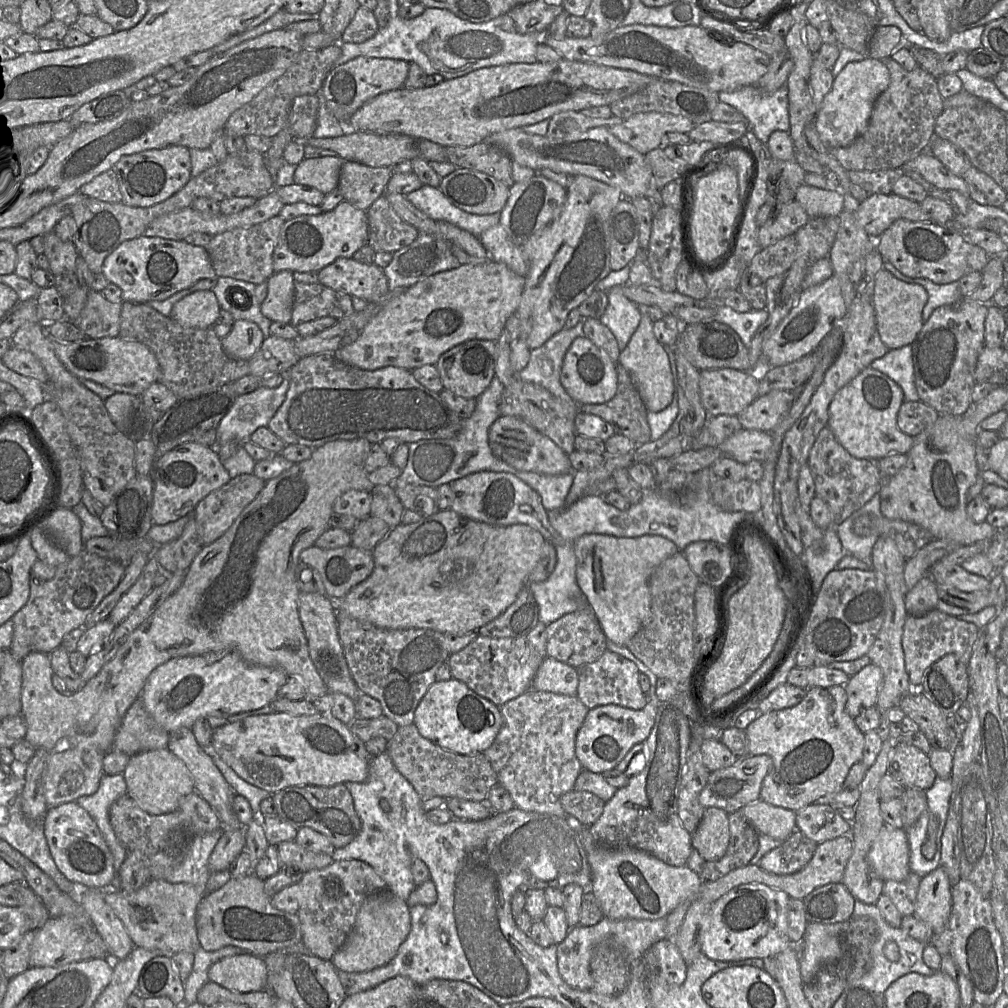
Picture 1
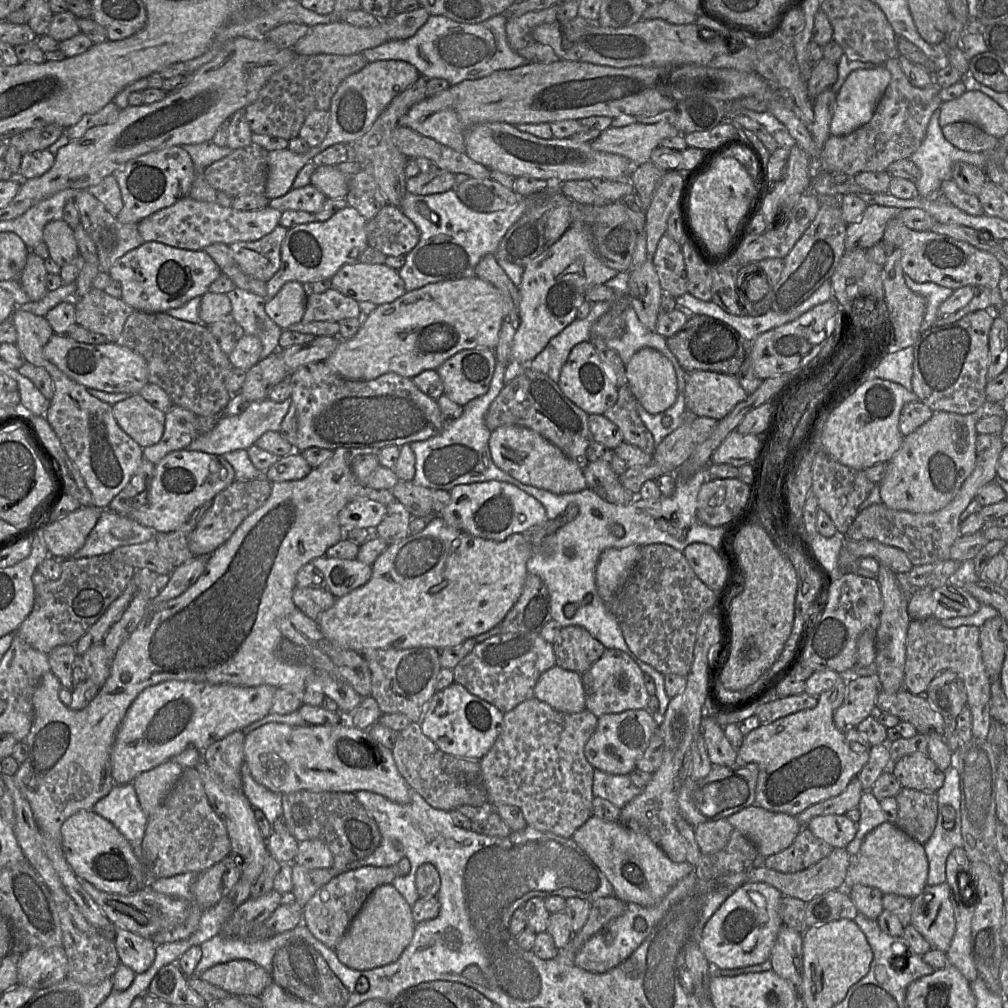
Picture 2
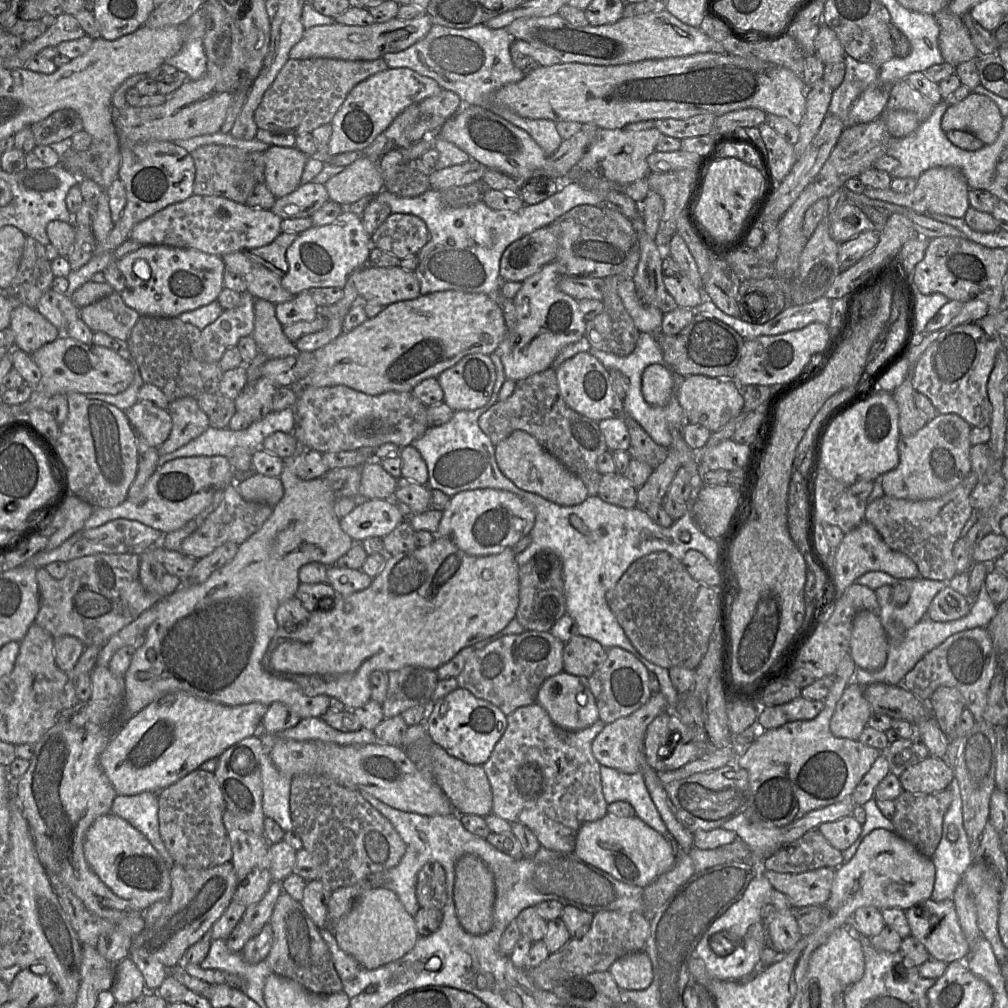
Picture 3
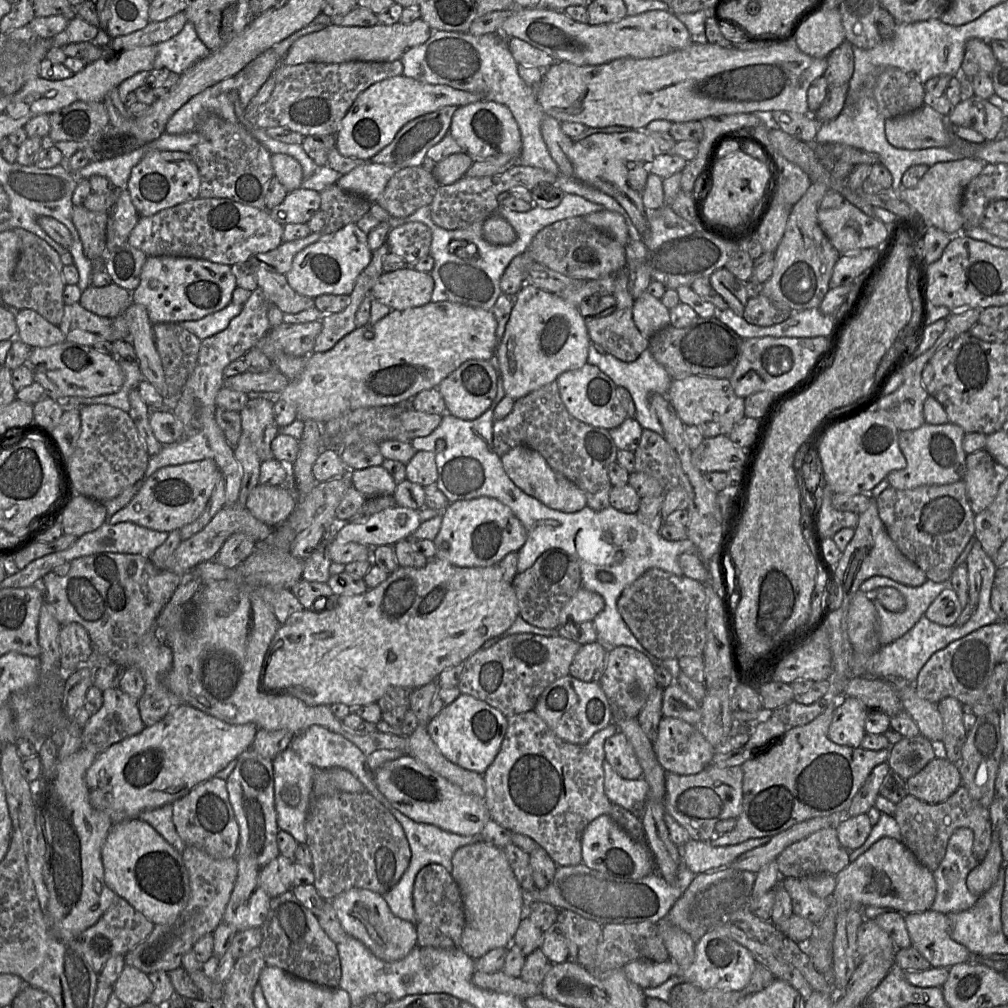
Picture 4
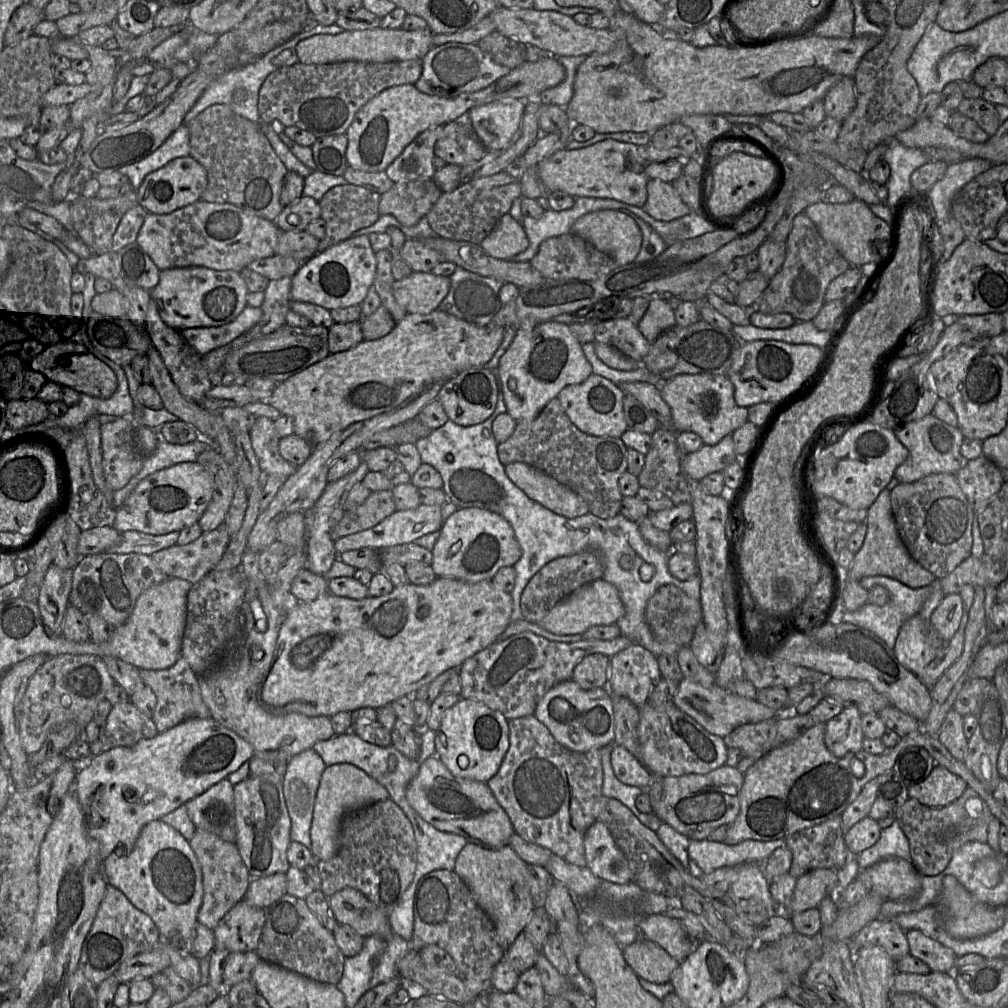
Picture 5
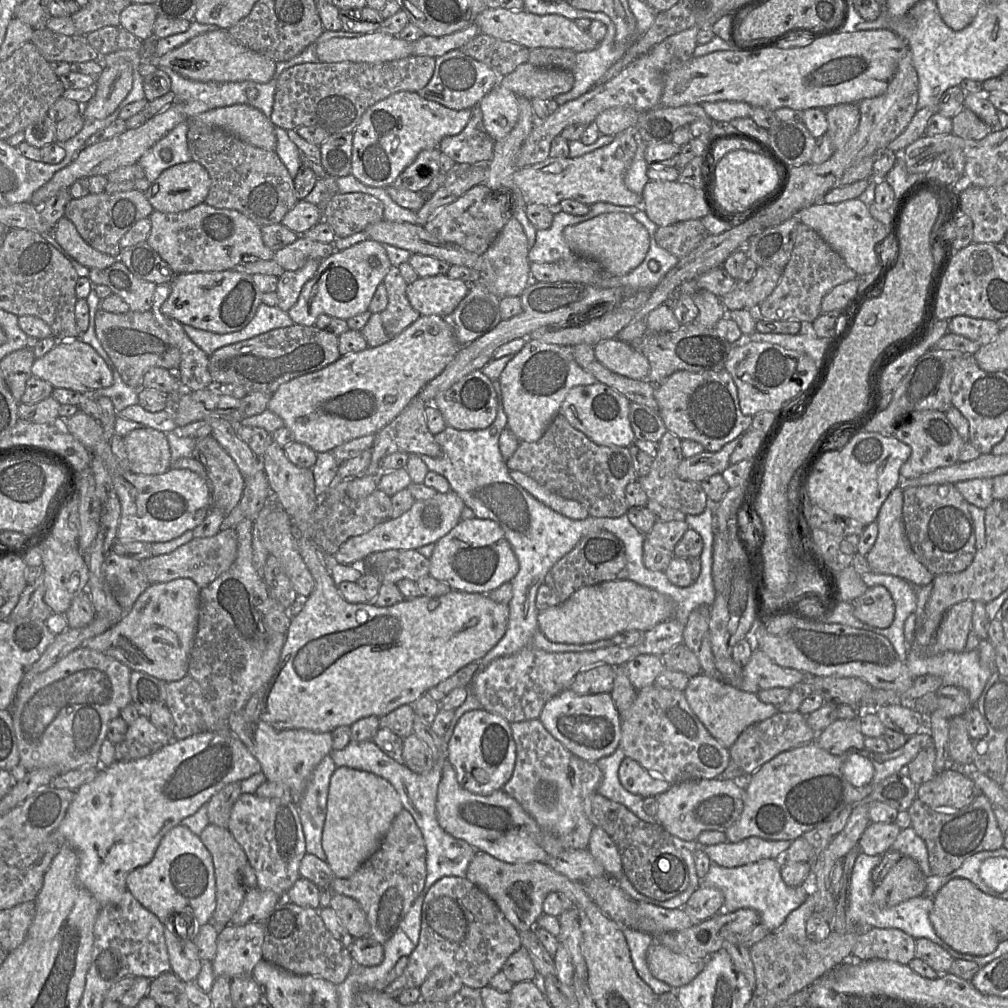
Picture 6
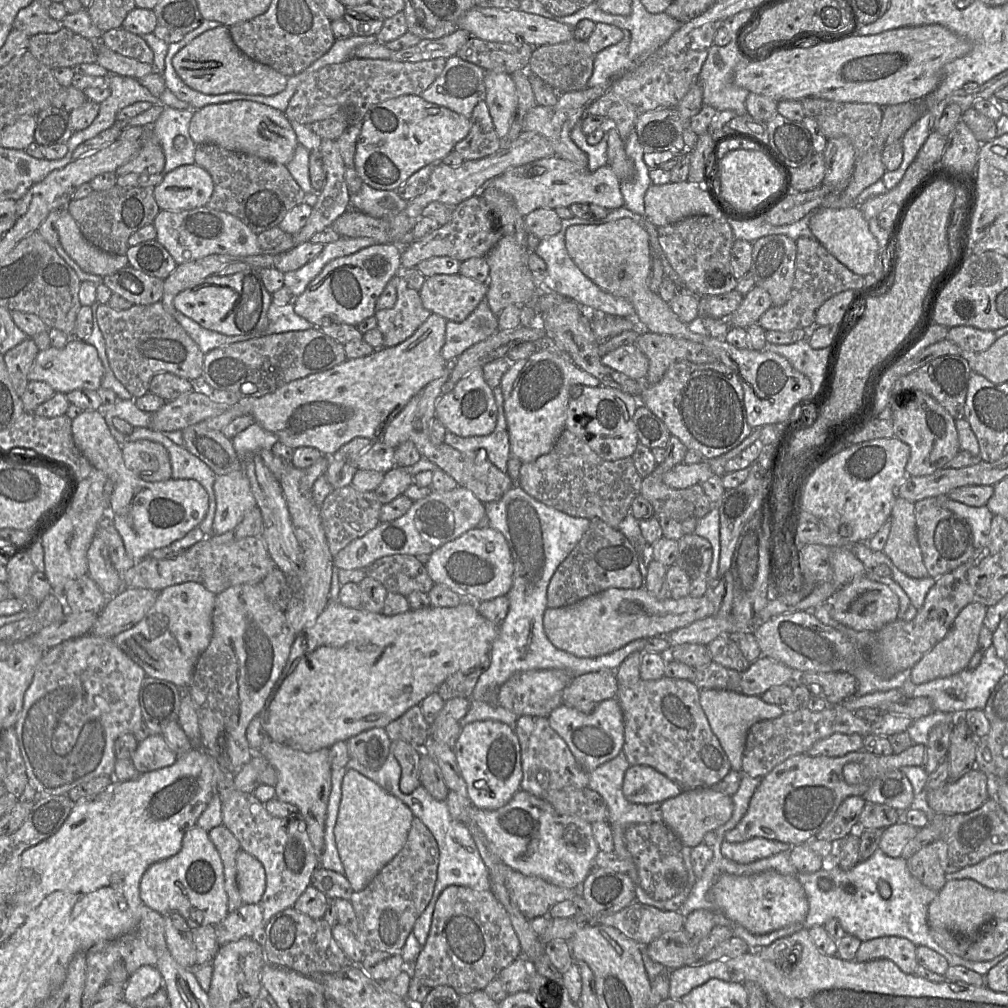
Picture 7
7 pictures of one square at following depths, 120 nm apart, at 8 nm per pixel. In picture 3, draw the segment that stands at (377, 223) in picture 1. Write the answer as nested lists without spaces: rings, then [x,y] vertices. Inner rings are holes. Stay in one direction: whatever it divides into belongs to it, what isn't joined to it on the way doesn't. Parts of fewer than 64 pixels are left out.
[[[391,213],[370,236],[371,244],[400,260],[417,256],[429,240],[426,223],[412,214]]]

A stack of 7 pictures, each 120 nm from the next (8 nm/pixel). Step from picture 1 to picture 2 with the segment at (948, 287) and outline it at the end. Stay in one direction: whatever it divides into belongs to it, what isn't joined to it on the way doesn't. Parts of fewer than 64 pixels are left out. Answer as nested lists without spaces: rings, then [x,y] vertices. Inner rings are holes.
[[[904,273],[906,285],[914,293],[921,295],[926,300],[926,309],[920,325],[919,335],[937,320],[937,312],[940,305],[953,294],[952,289],[942,287],[933,282],[917,283]]]

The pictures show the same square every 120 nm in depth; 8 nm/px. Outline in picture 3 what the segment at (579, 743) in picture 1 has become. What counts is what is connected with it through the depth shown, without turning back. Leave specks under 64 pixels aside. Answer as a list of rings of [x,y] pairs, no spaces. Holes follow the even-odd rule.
[[[661,693],[652,694],[650,699],[631,715],[606,724],[592,743],[592,753],[600,765],[614,768],[626,774],[634,774],[641,769],[641,753],[649,724],[661,713],[668,710],[668,703]]]

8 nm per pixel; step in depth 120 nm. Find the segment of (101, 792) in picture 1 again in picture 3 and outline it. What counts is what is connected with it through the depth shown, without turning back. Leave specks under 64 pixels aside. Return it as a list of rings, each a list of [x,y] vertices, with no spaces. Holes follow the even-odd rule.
[[[141,792],[135,795],[116,795],[110,813],[116,815],[141,832],[169,866],[173,860],[159,833],[158,793]]]

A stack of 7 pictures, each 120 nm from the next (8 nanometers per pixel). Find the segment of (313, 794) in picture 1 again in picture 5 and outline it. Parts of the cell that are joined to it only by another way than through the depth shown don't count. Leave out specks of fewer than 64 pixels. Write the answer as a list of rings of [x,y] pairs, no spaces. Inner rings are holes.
[[[391,799],[347,813],[341,822],[336,854],[330,860],[317,863],[321,891],[327,898],[345,888],[354,888],[387,916],[401,902],[414,878],[416,866],[417,845],[412,824]]]

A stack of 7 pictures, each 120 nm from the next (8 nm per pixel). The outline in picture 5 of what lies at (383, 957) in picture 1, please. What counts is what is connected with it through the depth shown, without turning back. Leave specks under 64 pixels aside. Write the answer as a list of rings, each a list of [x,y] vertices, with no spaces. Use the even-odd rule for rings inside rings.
[[[345,888],[328,897],[328,901],[337,922],[350,926],[364,938],[384,938],[394,933],[389,916],[357,889]]]

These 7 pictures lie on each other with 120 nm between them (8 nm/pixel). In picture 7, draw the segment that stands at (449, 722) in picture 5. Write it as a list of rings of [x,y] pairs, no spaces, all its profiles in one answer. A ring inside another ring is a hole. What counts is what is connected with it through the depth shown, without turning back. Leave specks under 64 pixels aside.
[[[494,720],[468,723],[461,729],[453,751],[469,797],[476,807],[484,810],[498,809],[520,790],[523,776],[521,752],[513,726]]]

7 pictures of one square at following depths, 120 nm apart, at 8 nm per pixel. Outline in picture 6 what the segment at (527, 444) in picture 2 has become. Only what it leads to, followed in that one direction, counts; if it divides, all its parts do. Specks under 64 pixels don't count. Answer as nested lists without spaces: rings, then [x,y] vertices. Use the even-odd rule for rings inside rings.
[[[516,470],[509,471],[509,474],[530,495],[557,513],[573,520],[582,520],[589,516],[582,504],[547,490],[526,474]]]

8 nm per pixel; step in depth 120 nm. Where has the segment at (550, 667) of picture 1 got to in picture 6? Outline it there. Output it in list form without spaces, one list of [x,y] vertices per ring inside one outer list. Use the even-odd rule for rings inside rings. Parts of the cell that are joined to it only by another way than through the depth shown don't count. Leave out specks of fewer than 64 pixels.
[[[564,690],[544,705],[539,720],[569,752],[587,761],[612,754],[620,743],[621,717],[610,693],[579,695]]]

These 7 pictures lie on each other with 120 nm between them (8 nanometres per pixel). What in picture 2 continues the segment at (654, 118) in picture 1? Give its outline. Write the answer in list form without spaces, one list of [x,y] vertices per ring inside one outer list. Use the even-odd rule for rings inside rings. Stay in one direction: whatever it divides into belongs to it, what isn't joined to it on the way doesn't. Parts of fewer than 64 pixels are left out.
[[[668,122],[654,124],[633,123],[623,127],[610,126],[591,142],[594,150],[617,154],[627,158],[633,166],[650,161],[650,156],[660,142],[679,135]]]

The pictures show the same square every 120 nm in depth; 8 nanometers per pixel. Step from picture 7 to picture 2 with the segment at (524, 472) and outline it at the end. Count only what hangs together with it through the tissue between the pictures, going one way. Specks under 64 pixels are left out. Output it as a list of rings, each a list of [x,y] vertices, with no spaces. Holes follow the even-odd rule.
[[[526,367],[521,375],[504,385],[499,395],[490,404],[484,421],[490,431],[505,425],[531,429],[583,469],[589,463],[586,449],[593,442],[588,417],[585,411],[564,395],[558,383],[547,375]]]

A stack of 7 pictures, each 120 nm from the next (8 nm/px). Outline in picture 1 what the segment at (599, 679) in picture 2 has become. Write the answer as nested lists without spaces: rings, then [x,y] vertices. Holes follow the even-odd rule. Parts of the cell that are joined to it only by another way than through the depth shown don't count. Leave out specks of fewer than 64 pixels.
[[[606,650],[597,660],[576,669],[578,671],[576,696],[587,708],[615,704],[633,710],[642,710],[646,706],[647,698],[639,684],[640,671],[629,659]]]

